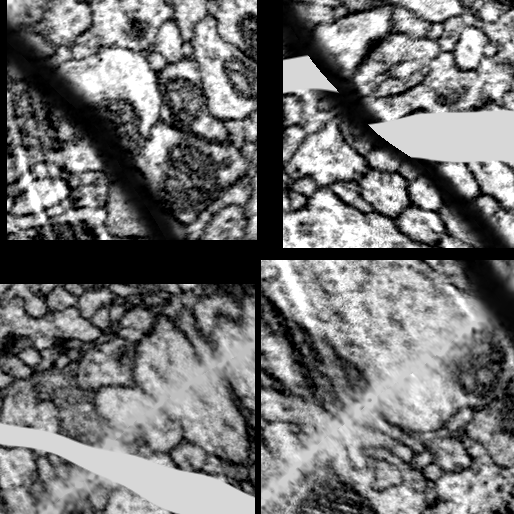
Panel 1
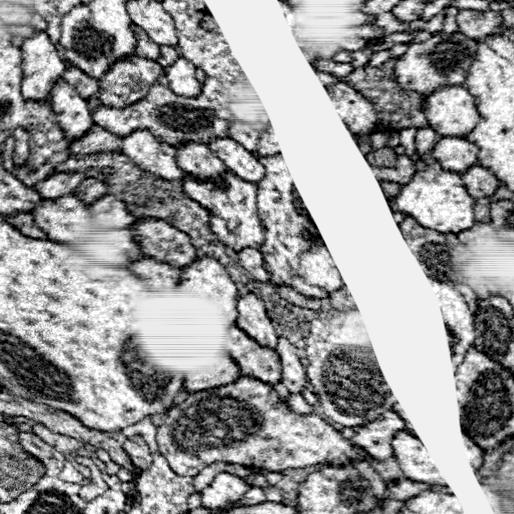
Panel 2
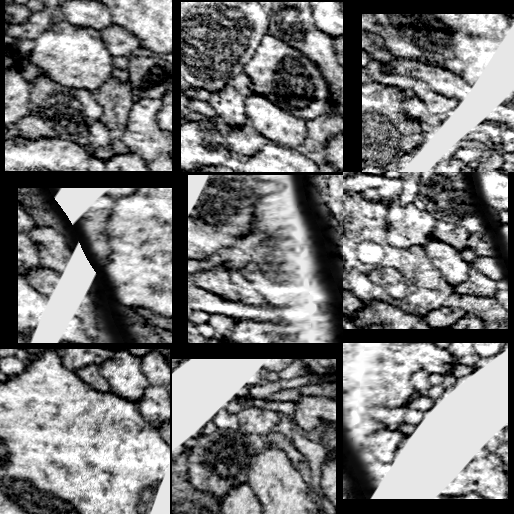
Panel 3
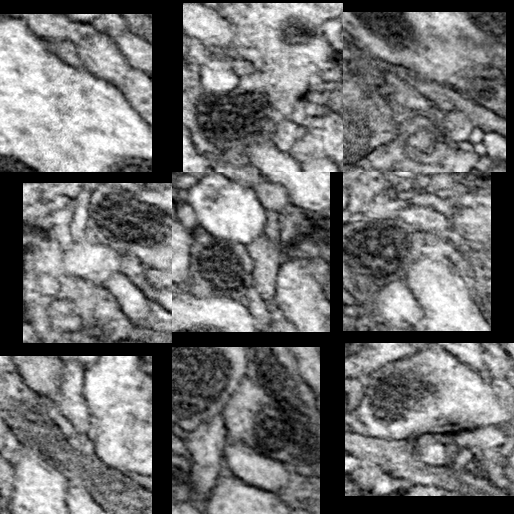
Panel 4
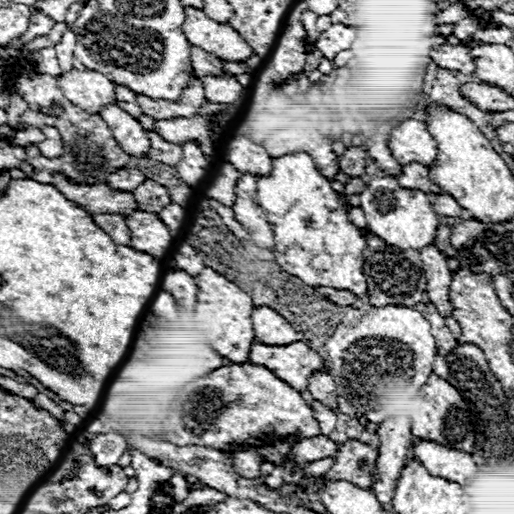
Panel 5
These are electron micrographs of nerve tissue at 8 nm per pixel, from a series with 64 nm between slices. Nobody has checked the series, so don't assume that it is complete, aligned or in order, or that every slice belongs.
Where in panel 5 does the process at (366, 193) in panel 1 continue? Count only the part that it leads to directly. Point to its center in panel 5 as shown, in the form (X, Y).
(148, 234)

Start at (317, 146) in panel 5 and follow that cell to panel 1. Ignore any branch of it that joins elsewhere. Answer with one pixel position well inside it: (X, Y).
(20, 406)

